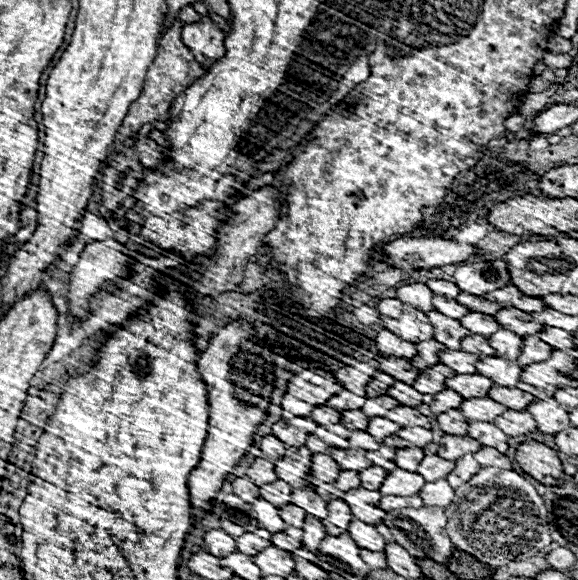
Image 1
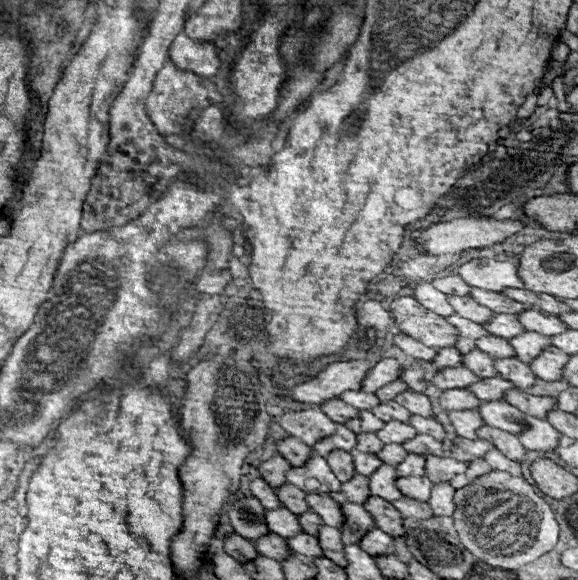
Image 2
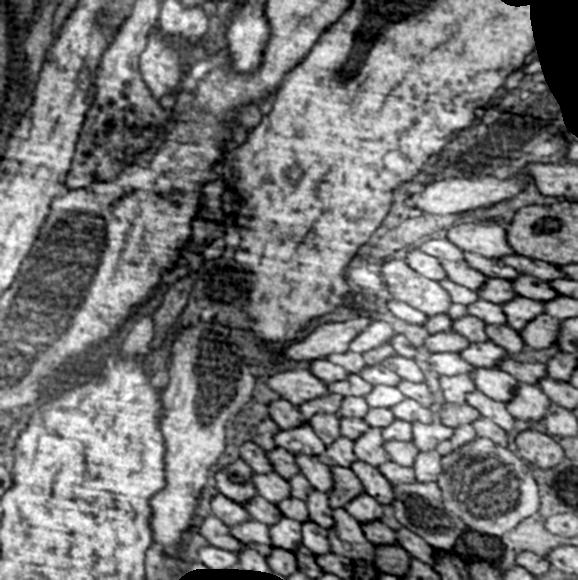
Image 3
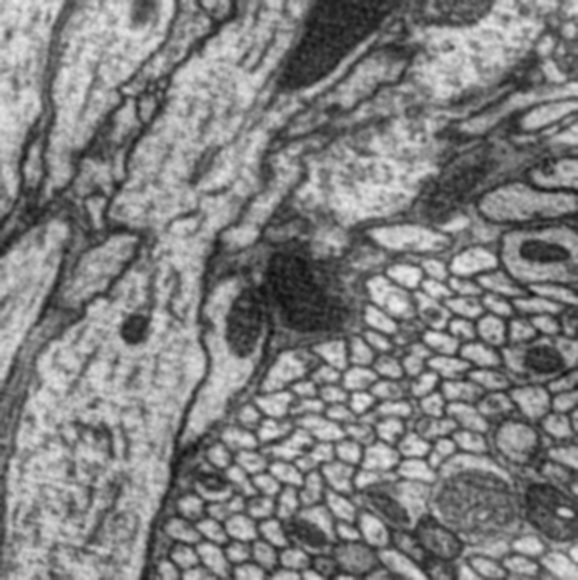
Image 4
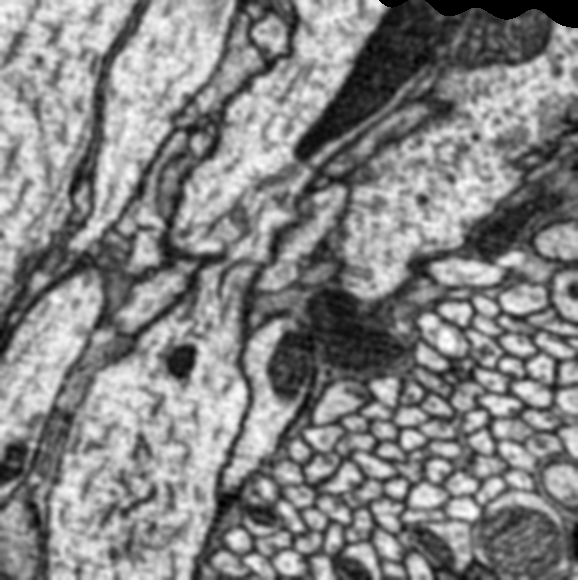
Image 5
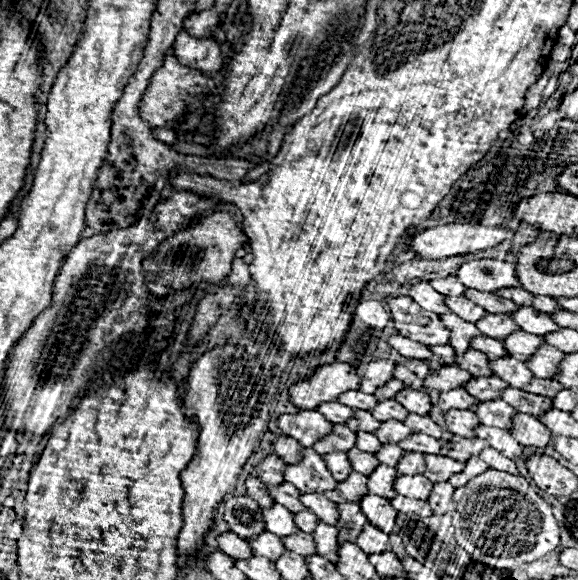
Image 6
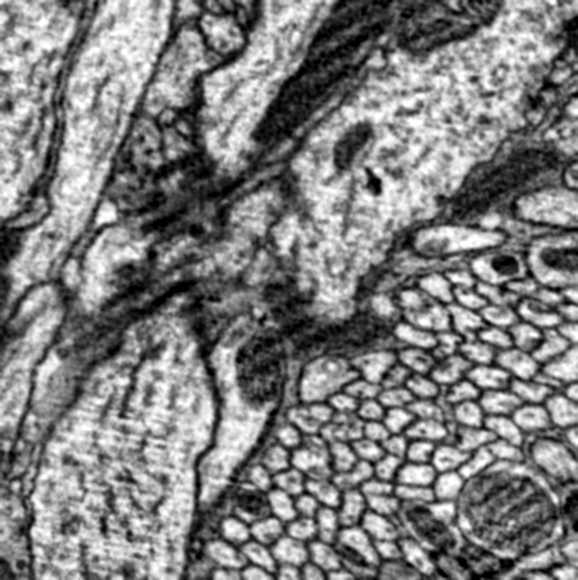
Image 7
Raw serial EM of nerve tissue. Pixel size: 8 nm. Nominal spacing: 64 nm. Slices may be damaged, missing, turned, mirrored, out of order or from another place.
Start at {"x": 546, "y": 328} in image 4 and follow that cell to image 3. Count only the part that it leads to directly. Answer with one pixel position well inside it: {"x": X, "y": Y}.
{"x": 562, "y": 307}

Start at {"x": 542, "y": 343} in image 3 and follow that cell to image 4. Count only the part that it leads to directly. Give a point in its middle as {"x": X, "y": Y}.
{"x": 520, "y": 329}

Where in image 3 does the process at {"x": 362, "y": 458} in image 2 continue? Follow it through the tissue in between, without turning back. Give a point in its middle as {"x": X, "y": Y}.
{"x": 352, "y": 428}

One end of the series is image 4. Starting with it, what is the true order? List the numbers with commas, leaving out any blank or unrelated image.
4, 5, 1, 7, 6, 2, 3

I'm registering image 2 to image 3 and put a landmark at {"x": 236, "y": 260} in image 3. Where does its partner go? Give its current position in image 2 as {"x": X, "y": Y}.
{"x": 249, "y": 299}

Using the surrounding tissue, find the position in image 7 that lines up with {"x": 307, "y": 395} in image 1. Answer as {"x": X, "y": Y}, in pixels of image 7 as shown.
{"x": 320, "y": 383}

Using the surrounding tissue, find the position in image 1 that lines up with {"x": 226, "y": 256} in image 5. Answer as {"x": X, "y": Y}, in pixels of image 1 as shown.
{"x": 179, "y": 260}

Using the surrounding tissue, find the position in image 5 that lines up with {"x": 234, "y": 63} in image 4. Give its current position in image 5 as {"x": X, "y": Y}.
{"x": 286, "y": 97}

